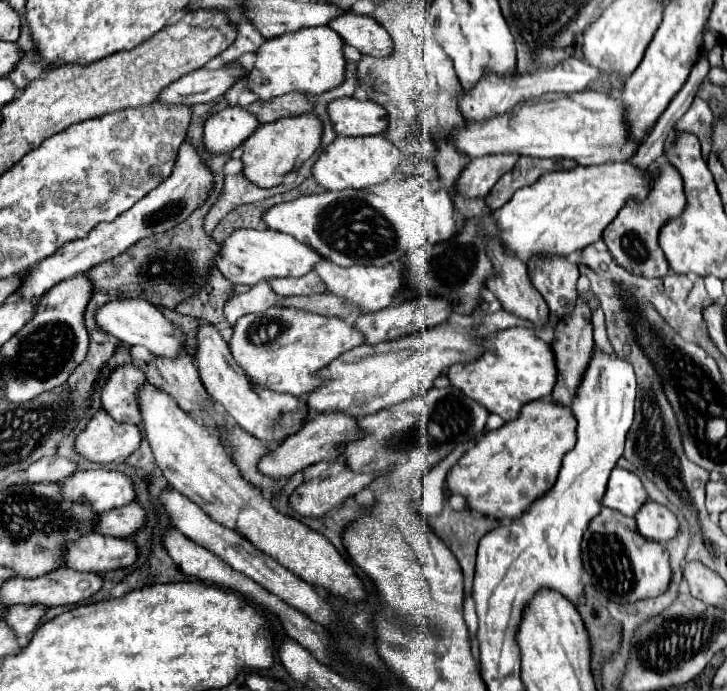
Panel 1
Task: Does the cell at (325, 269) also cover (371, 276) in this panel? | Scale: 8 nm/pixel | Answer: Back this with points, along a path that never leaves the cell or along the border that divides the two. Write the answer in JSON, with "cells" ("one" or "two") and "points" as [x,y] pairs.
{"cells":"one","points":[[354,281]]}

